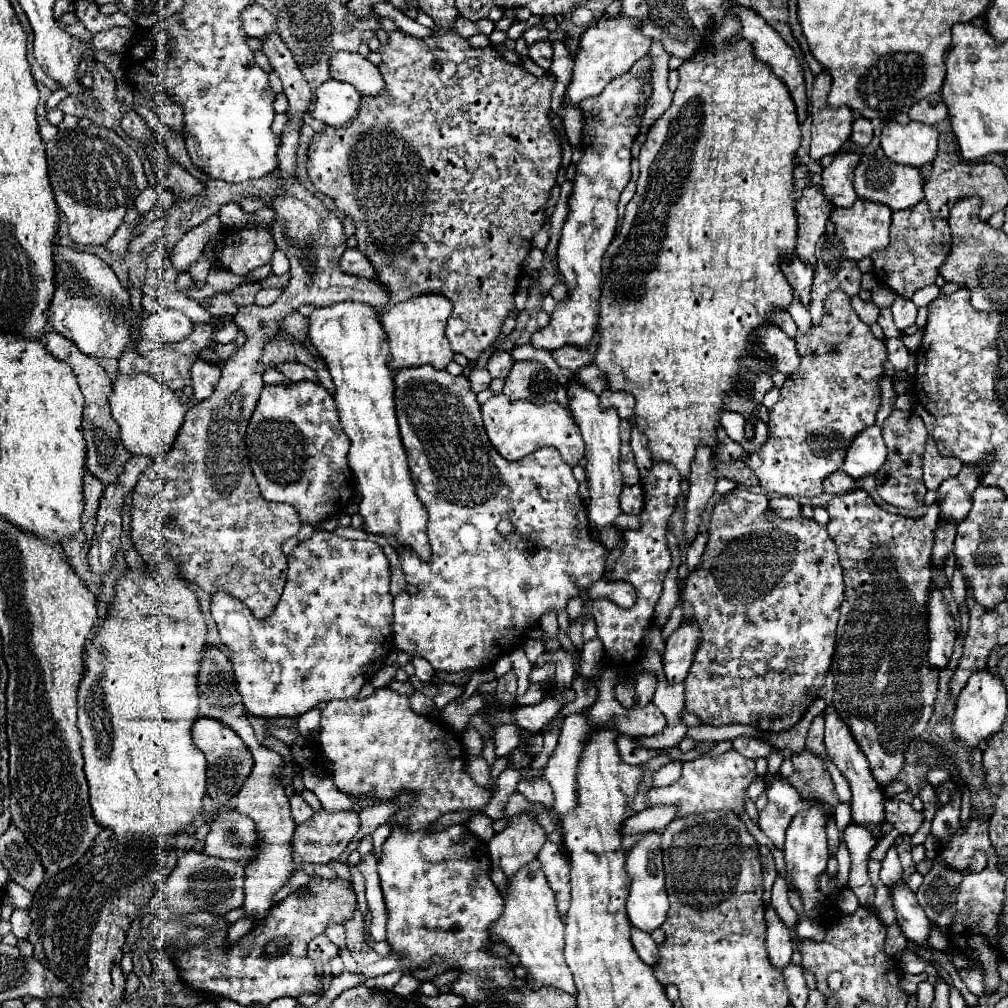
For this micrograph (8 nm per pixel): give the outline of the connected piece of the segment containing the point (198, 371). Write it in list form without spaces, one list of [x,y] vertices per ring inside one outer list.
[[[198,359],[192,365],[192,389],[198,401],[204,401],[212,395],[216,383],[220,379],[220,365],[218,363],[204,363]]]

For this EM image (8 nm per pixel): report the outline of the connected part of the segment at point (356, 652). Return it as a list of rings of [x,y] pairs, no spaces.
[[[316,531],[290,553],[286,587],[270,617],[256,619],[228,593],[212,595],[210,611],[222,643],[232,651],[230,661],[248,715],[298,717],[322,701],[356,697],[392,649],[390,567],[384,551],[372,541],[348,541],[328,531]]]

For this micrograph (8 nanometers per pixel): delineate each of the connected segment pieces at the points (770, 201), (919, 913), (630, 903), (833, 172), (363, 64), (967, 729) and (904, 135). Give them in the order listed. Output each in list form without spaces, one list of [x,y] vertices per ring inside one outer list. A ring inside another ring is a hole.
[[[728,15],[722,23],[718,23],[708,35],[706,43],[716,45],[712,51],[700,51],[696,57],[686,61],[678,73],[680,73],[680,83],[678,89],[674,91],[672,105],[662,113],[660,119],[650,127],[646,141],[640,151],[640,177],[638,177],[638,189],[636,195],[628,201],[626,213],[620,225],[620,233],[614,237],[610,243],[604,261],[602,261],[602,297],[600,297],[600,347],[596,351],[594,363],[600,367],[600,371],[606,375],[610,391],[626,391],[634,395],[636,399],[636,409],[634,409],[634,425],[638,431],[648,437],[648,451],[652,455],[652,463],[672,463],[684,479],[690,475],[690,463],[694,459],[694,453],[700,445],[712,449],[712,459],[716,459],[714,449],[718,447],[718,429],[722,427],[720,423],[720,413],[724,411],[724,401],[728,395],[736,393],[746,401],[756,403],[758,407],[762,405],[762,397],[774,387],[772,381],[772,371],[776,369],[776,361],[772,357],[758,357],[752,355],[752,349],[756,347],[750,337],[756,333],[760,327],[768,327],[768,313],[772,311],[788,311],[792,303],[792,287],[786,281],[786,275],[782,273],[782,259],[792,257],[796,251],[796,213],[794,213],[794,203],[790,199],[790,191],[794,187],[792,173],[794,173],[794,157],[800,147],[800,125],[796,119],[794,103],[790,99],[790,93],[786,85],[768,69],[768,65],[760,63],[752,55],[752,47],[748,41],[738,41],[734,47],[724,47],[724,41],[730,39],[740,31],[740,21],[732,15]],[[754,357],[770,367],[770,371],[764,373],[752,373],[742,367],[742,359]],[[734,373],[740,375],[740,391],[736,389],[734,383]]]
[[[904,883],[890,887],[890,891],[894,897],[898,925],[902,927],[902,933],[906,935],[906,939],[934,951],[930,945],[930,921],[924,915],[924,911],[920,909],[916,895]]]
[[[646,831],[628,851],[626,871],[630,875],[630,893],[626,901],[628,919],[638,929],[650,933],[652,929],[660,927],[666,919],[668,911],[668,897],[664,887],[664,863],[662,863],[662,847],[660,847],[660,831]]]
[[[838,153],[834,161],[824,167],[820,189],[834,207],[852,207],[852,203],[856,201],[852,179],[858,161],[858,153]]]
[[[336,53],[330,59],[330,73],[342,83],[354,85],[362,95],[378,95],[384,91],[384,79],[378,67],[360,53]]]
[[[988,671],[972,675],[956,701],[956,711],[952,717],[952,733],[956,737],[956,743],[962,747],[978,747],[980,741],[988,741],[994,733],[1000,731],[1004,717],[1006,717],[1006,689],[1002,687],[1000,679]]]
[[[916,121],[906,125],[888,123],[882,129],[880,147],[888,159],[920,169],[936,159],[938,131],[932,125]]]

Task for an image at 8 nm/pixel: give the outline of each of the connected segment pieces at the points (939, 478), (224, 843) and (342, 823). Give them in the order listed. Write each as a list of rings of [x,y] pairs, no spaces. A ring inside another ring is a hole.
[[[918,405],[920,417],[924,425],[928,427],[928,441],[926,441],[926,451],[924,451],[924,485],[928,491],[936,491],[944,479],[956,477],[962,469],[962,463],[958,459],[946,459],[938,453],[936,443],[932,439],[932,427],[934,427],[934,417],[924,411],[924,407]]]
[[[222,811],[212,821],[212,829],[206,835],[204,853],[218,859],[234,859],[244,865],[252,857],[254,847],[236,845],[254,845],[256,839],[258,837],[252,819],[236,811]]]
[[[320,807],[318,811],[314,811],[312,819],[308,819],[296,827],[292,845],[296,847],[294,851],[306,863],[328,863],[332,859],[338,859],[344,853],[344,849],[348,847],[352,837],[358,833],[358,829],[360,829],[360,815],[356,811],[332,811],[330,813],[324,807]]]

